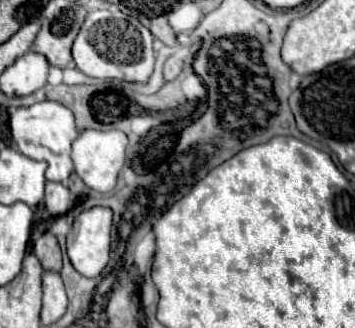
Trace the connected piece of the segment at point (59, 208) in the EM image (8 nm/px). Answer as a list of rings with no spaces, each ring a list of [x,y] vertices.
[[[47,182],[45,184],[45,206],[51,216],[61,216],[73,208],[75,200],[67,186],[59,182]]]

